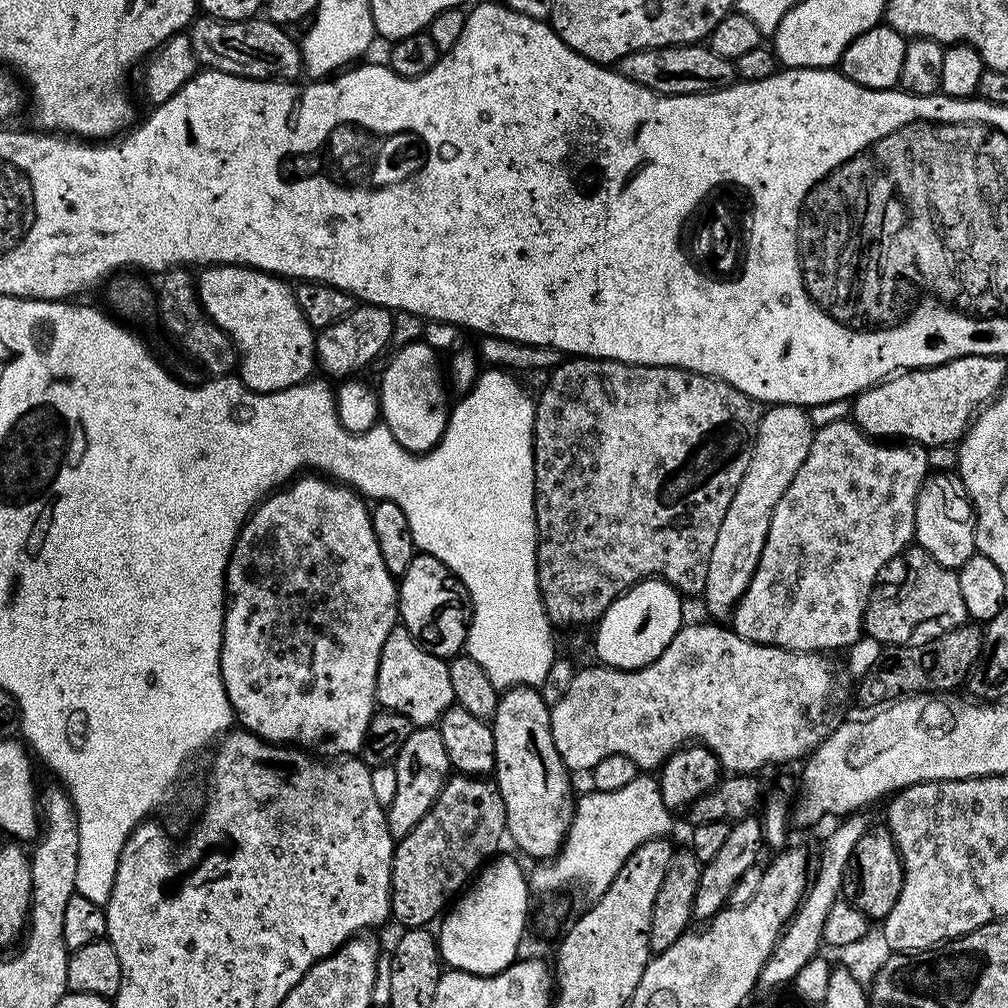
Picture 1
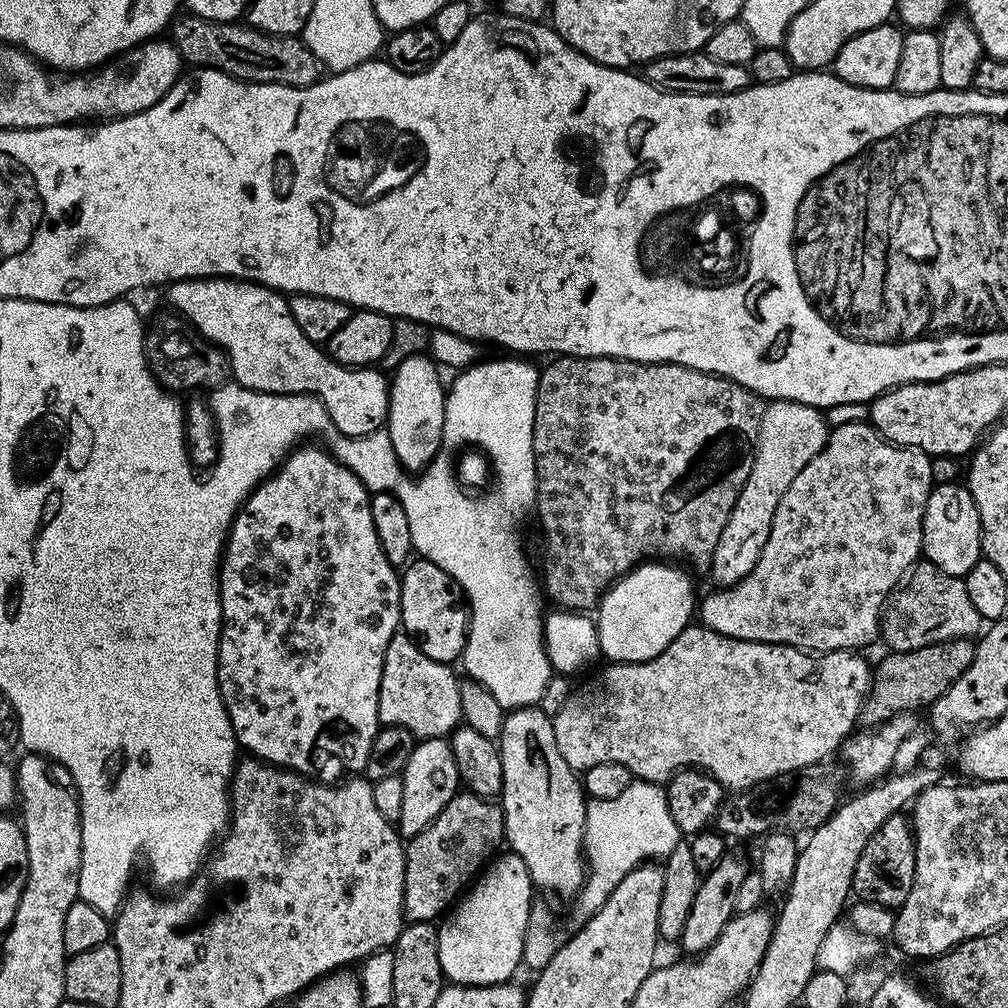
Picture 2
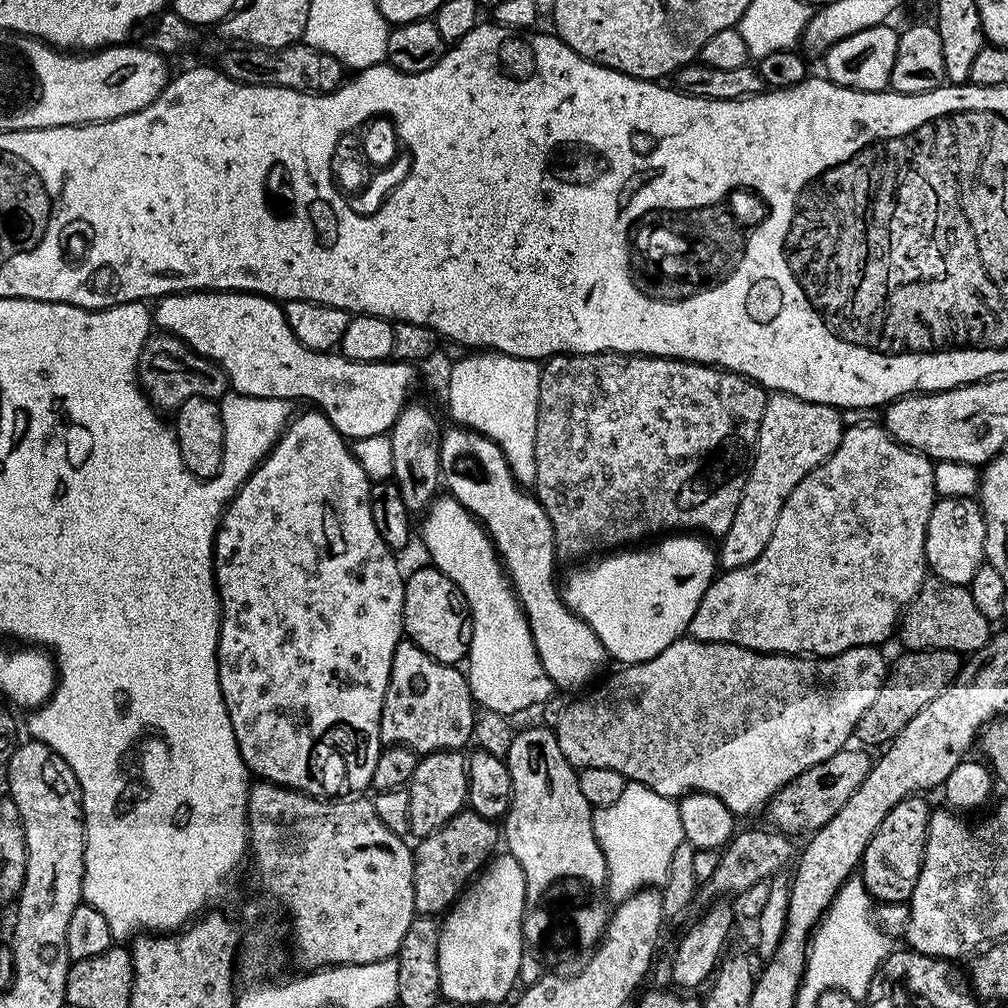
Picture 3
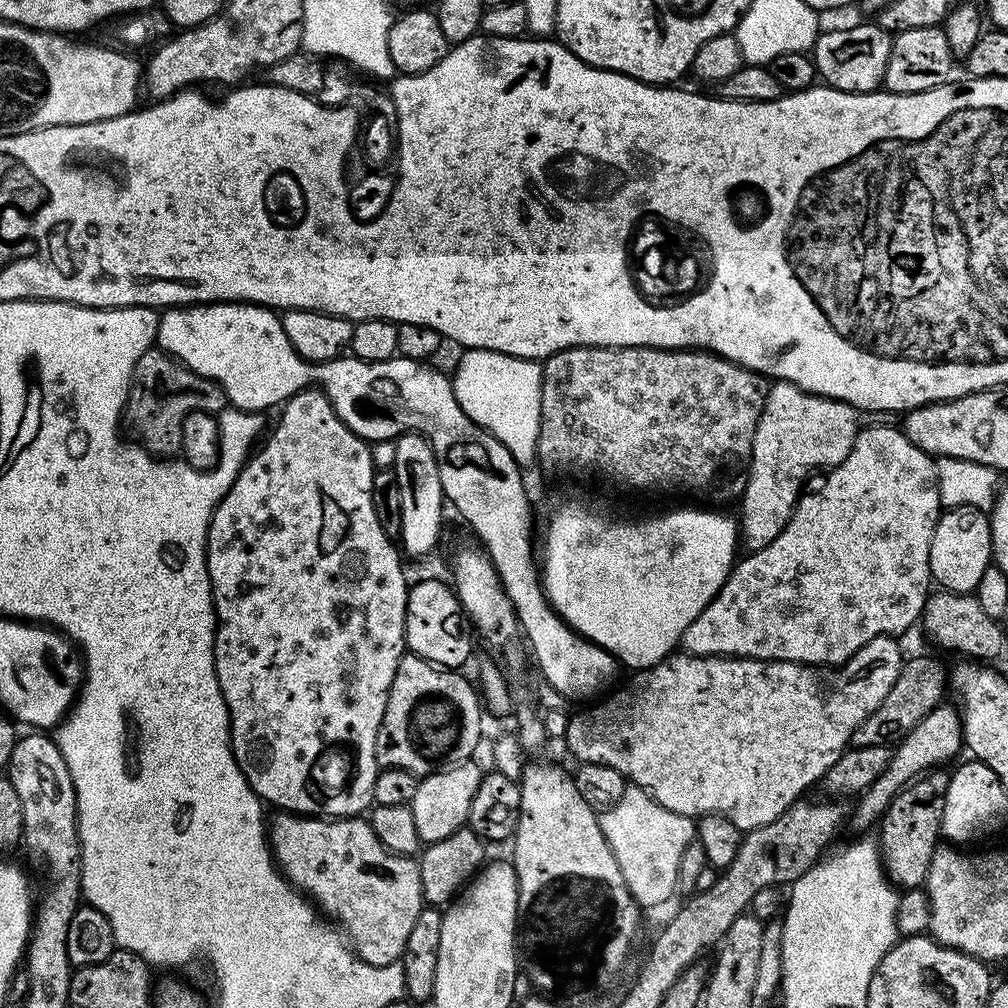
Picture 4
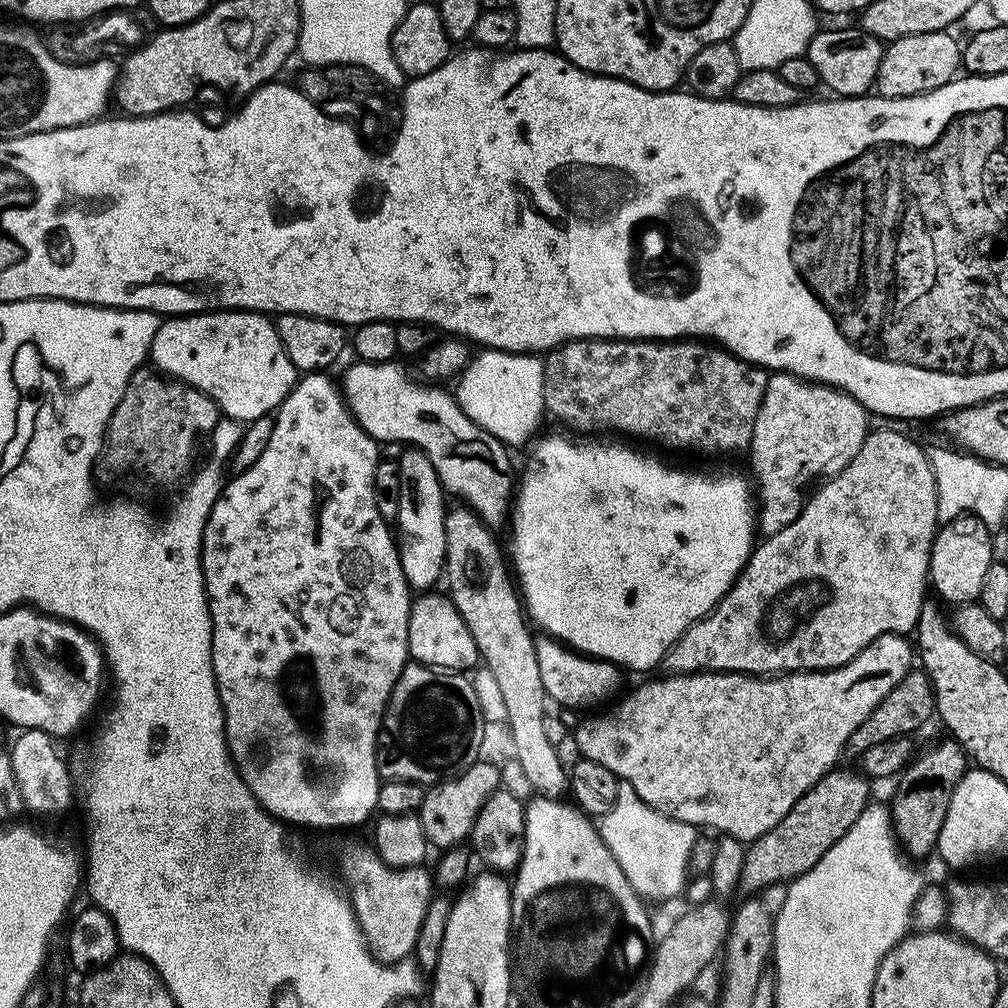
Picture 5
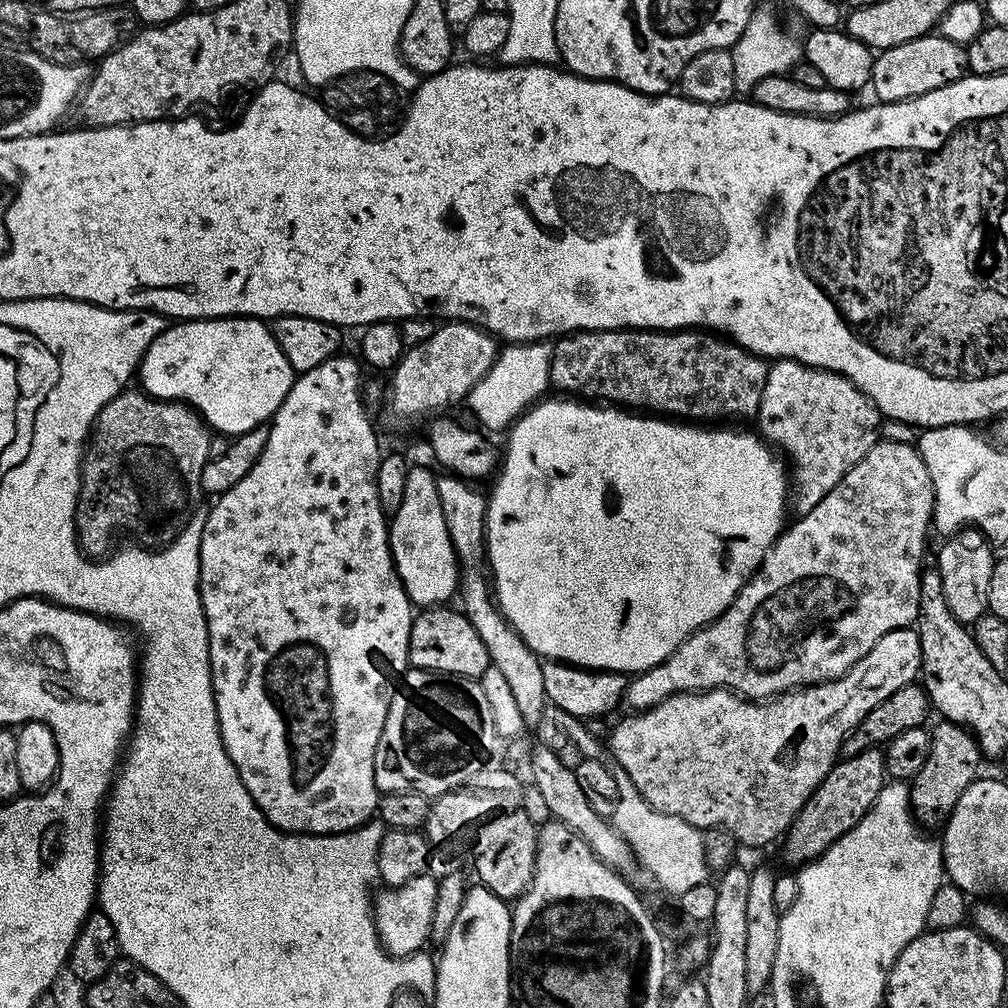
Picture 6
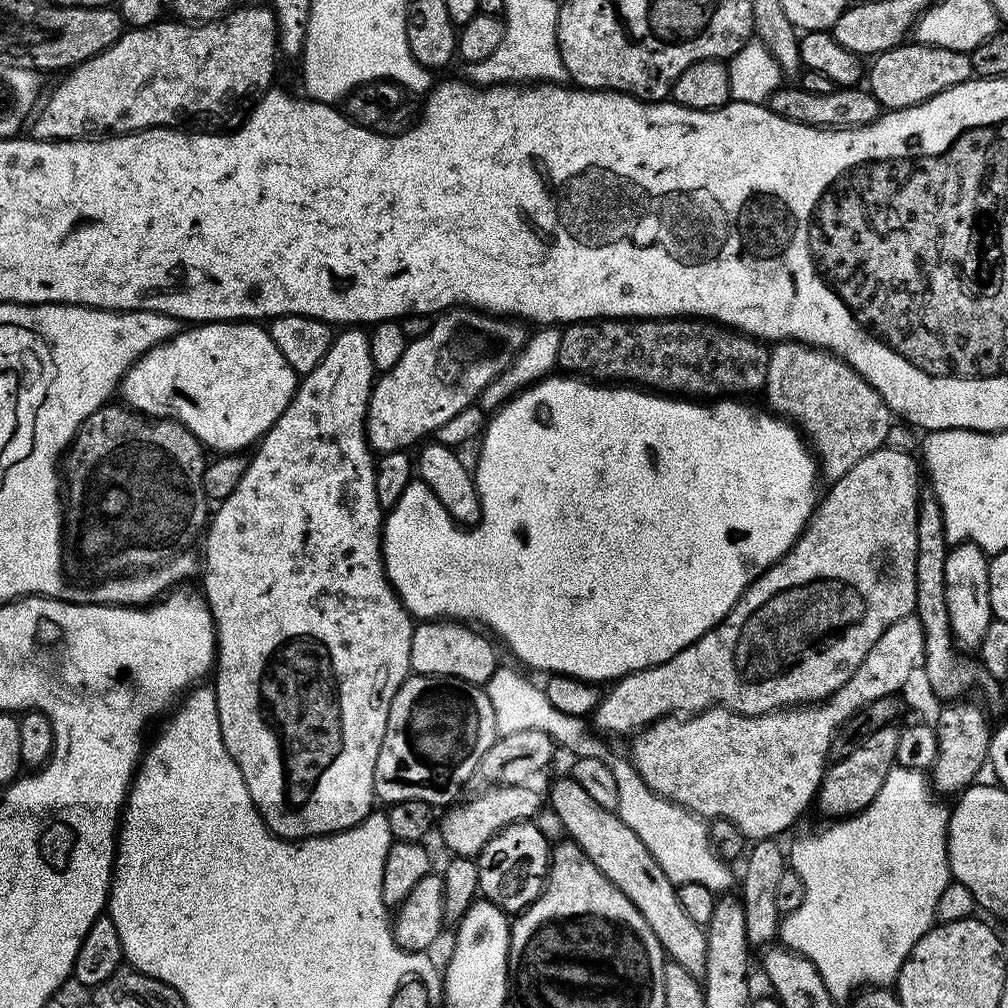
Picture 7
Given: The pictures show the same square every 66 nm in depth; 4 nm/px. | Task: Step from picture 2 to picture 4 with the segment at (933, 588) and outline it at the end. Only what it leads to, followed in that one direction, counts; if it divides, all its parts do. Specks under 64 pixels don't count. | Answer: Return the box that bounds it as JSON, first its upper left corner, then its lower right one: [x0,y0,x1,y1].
[922,590,1004,662]

